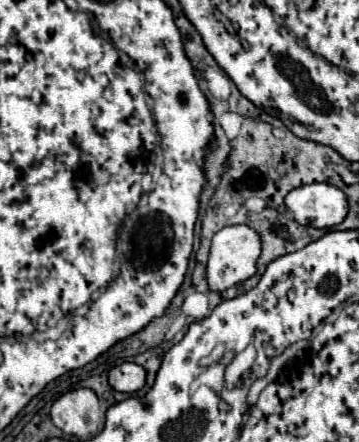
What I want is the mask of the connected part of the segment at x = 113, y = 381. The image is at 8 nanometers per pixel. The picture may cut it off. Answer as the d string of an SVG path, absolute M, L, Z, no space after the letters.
M121 363L109 371L109 385L121 393L135 393L145 387L147 371L137 363Z

